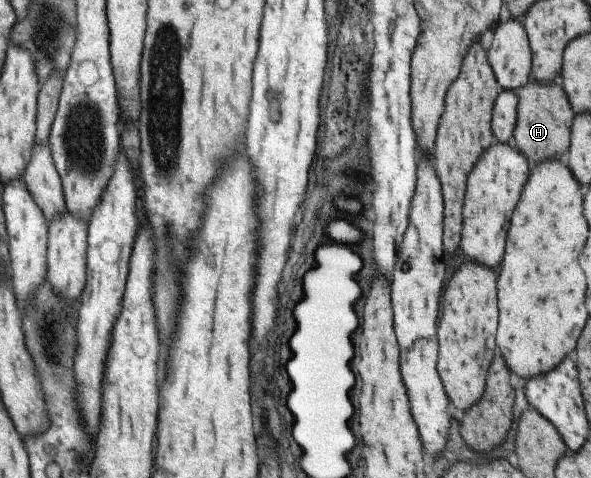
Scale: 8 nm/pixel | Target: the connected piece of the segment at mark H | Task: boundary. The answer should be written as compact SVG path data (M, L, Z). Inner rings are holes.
M530 78L515 95L518 101L511 146L525 157L529 170L533 170L533 166L539 164L539 160L559 158L567 150L572 118L575 114L569 106L563 89L556 82L551 85L540 85Z

